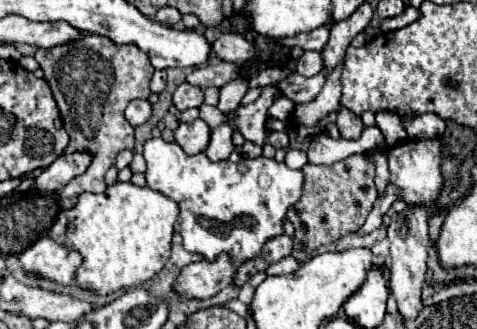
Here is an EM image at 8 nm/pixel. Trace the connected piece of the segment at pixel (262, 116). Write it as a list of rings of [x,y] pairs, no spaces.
[[[265,86],[261,90],[261,96],[253,104],[239,106],[233,112],[233,118],[231,118],[233,130],[239,130],[245,136],[245,140],[263,146],[265,144],[265,138],[267,138],[267,134],[265,134],[267,110],[281,96],[283,94],[281,94],[281,90],[277,86]]]

